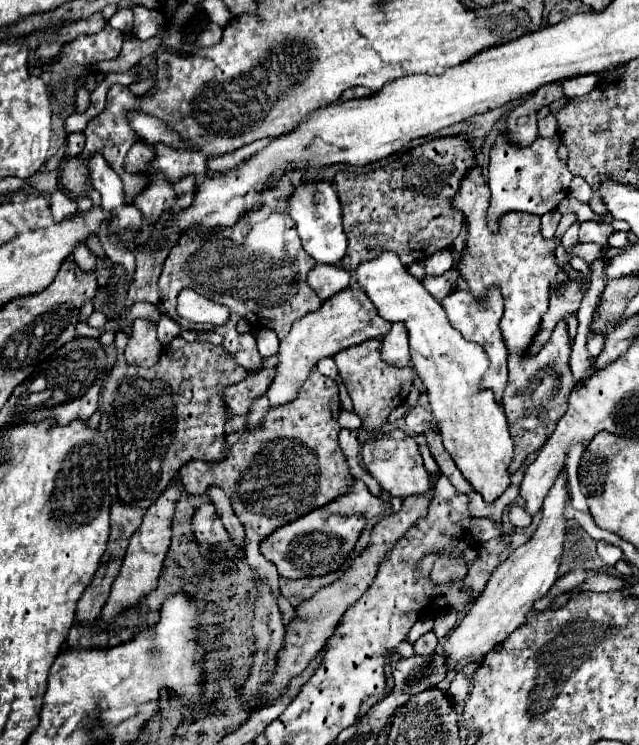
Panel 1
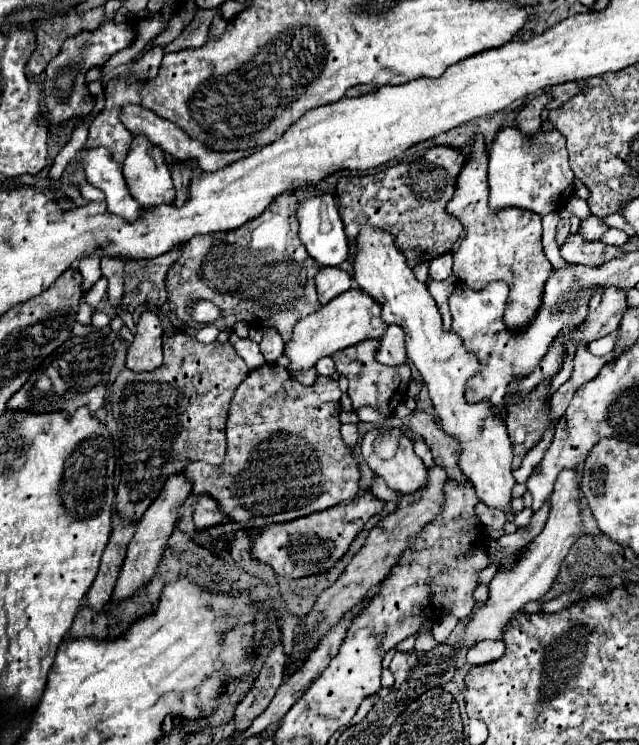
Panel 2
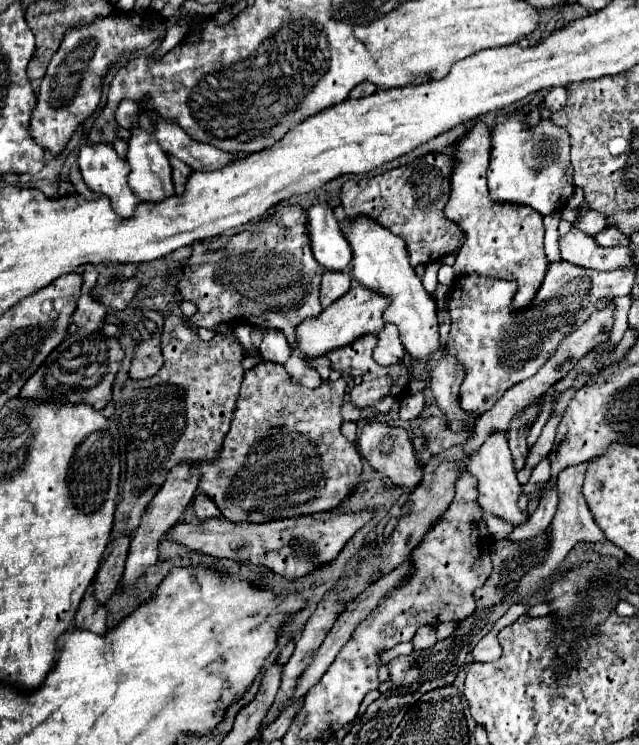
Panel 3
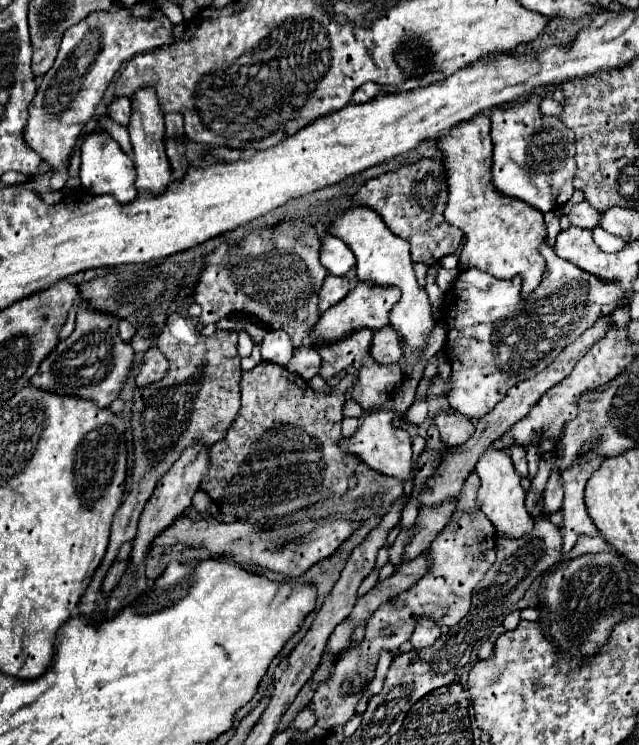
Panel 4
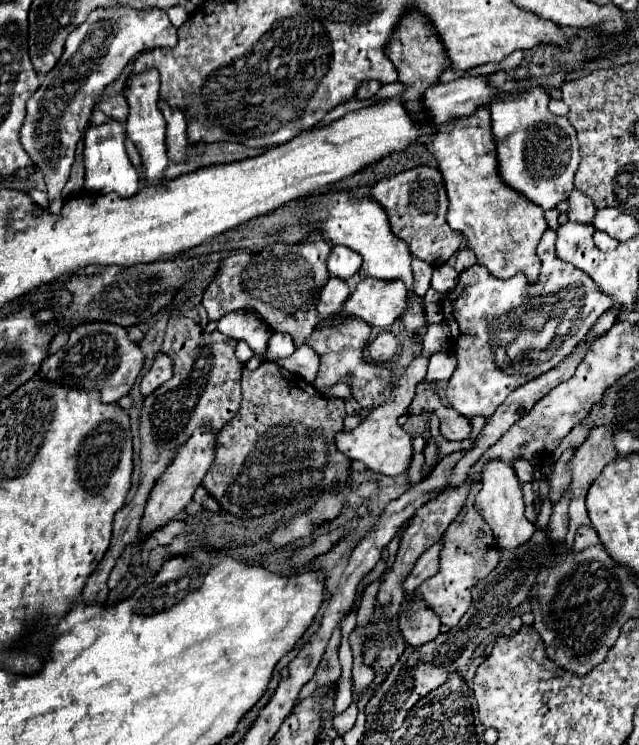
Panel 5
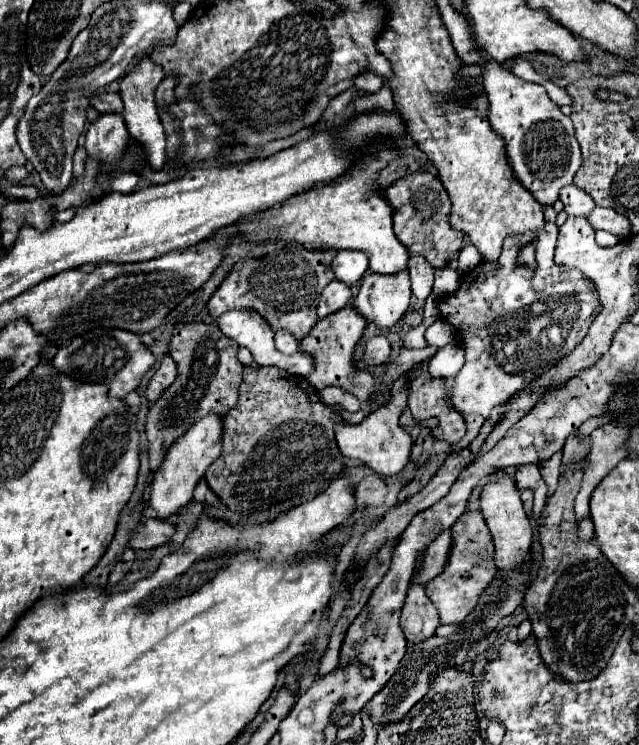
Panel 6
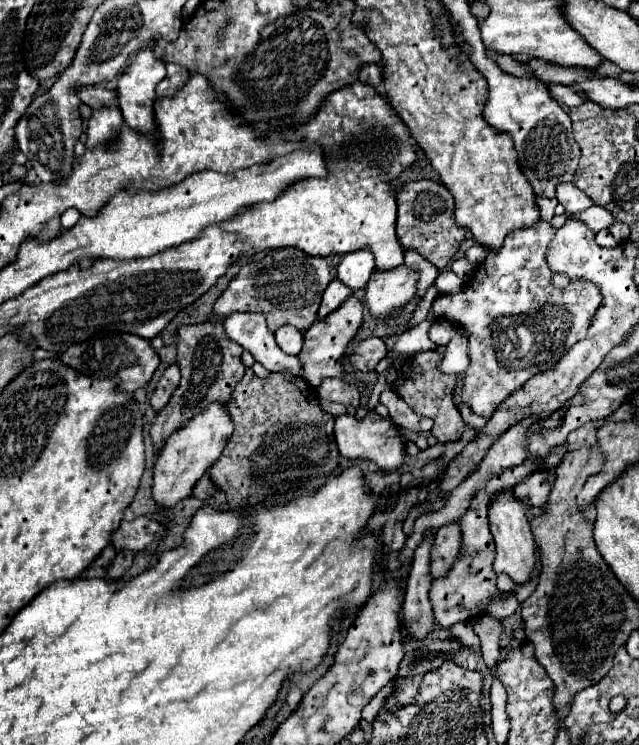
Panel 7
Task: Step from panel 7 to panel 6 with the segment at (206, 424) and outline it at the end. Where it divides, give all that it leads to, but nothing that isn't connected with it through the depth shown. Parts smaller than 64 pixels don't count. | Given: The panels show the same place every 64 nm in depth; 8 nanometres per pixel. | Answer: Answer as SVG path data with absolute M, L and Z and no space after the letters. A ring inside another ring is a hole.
M204 416L200 418L180 440L176 446L172 446L156 472L152 484L150 484L150 500L148 508L158 514L156 520L168 520L172 514L176 514L182 506L186 506L192 500L192 492L196 484L202 480L206 468L220 456L220 432L222 432L222 420L218 416Z

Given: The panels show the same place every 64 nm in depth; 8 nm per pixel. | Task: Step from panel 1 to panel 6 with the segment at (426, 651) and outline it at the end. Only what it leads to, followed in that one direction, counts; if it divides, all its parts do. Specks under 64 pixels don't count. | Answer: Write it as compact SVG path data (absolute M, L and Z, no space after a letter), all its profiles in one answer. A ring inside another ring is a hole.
M412 584L408 588L408 596L402 608L400 616L400 628L408 642L420 644L436 634L436 628L440 626L438 610L430 604L424 586Z

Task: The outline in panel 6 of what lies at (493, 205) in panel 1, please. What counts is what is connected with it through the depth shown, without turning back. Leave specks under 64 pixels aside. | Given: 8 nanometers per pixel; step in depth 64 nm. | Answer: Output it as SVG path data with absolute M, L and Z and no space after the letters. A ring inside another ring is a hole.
M498 62L484 64L482 78L490 102L490 126L506 144L506 158L514 178L542 206L552 206L556 200L560 200L560 188L572 184L572 178L582 164L572 120L564 116L548 98L544 86L514 76Z

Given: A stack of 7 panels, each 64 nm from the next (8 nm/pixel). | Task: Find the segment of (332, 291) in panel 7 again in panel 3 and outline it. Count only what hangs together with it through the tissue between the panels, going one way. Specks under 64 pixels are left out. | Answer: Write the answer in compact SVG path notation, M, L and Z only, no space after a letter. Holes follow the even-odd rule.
M326 270L320 282L320 304L326 308L350 290L350 276L346 272Z

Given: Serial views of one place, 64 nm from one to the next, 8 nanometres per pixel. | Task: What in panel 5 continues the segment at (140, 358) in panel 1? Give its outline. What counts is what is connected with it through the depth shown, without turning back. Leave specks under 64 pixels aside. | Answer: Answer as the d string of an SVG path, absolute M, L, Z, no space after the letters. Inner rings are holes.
M158 352L156 356L154 356L154 362L152 362L152 366L150 366L150 370L142 376L142 380L140 380L140 392L146 396L148 392L154 392L160 384L164 384L168 378L172 376L172 360L166 356L166 354L162 354L162 352Z

